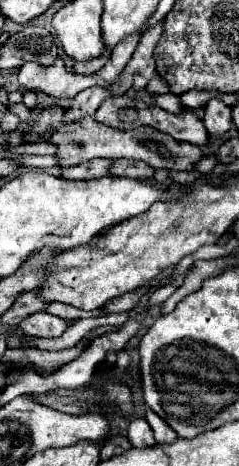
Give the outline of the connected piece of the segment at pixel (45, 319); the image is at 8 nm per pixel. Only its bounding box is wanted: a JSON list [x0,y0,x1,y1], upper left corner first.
[20,312,68,338]

